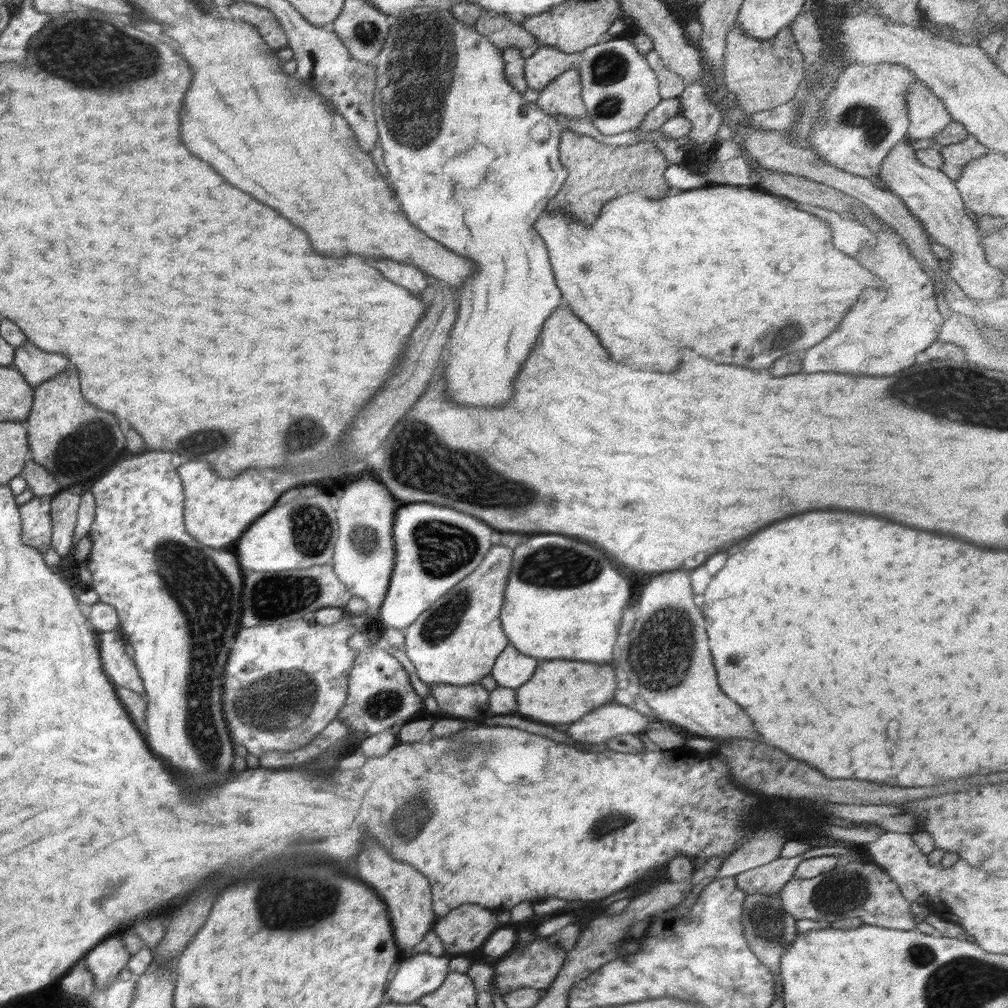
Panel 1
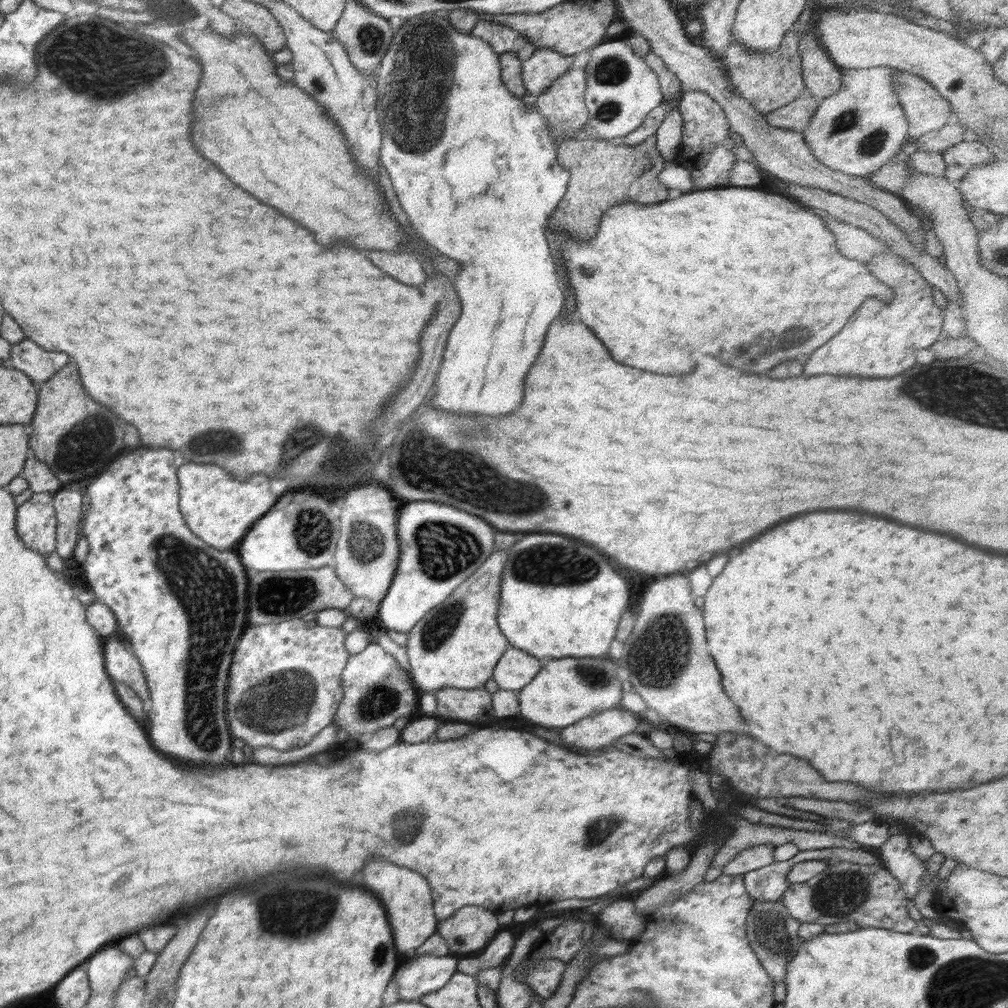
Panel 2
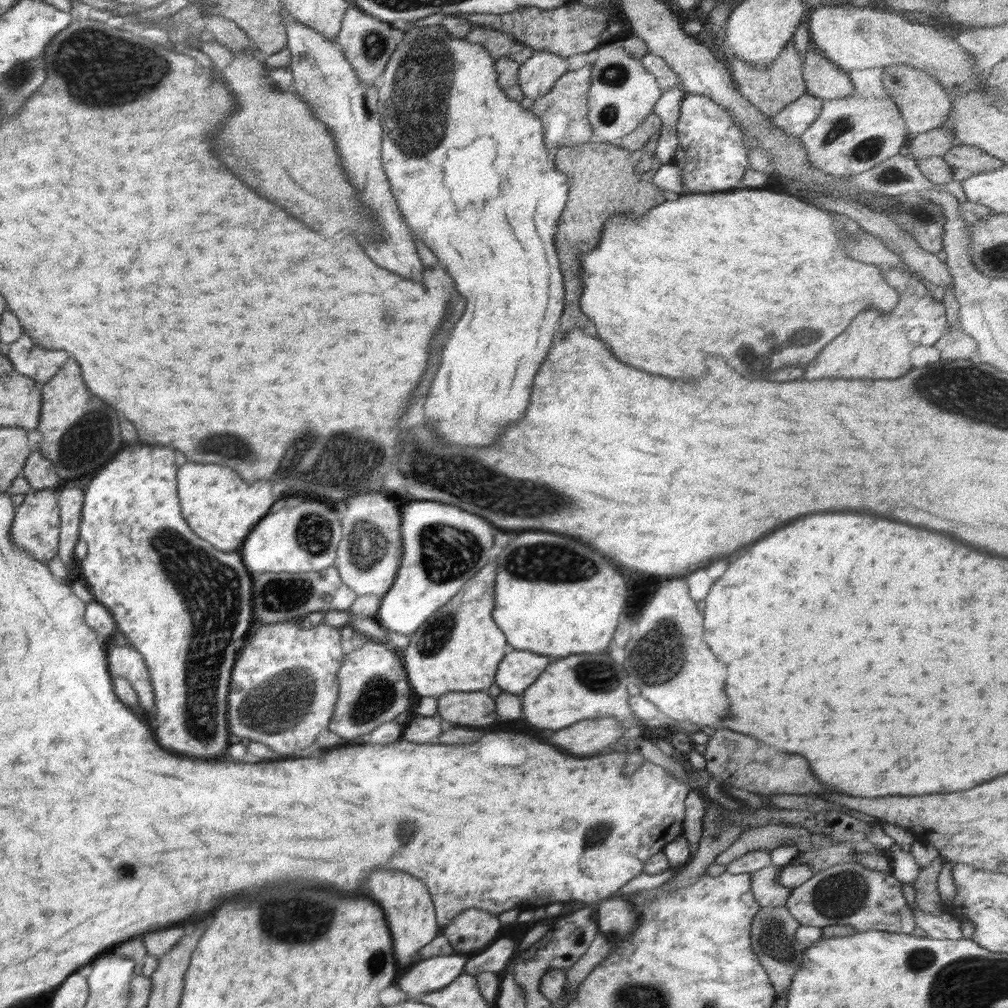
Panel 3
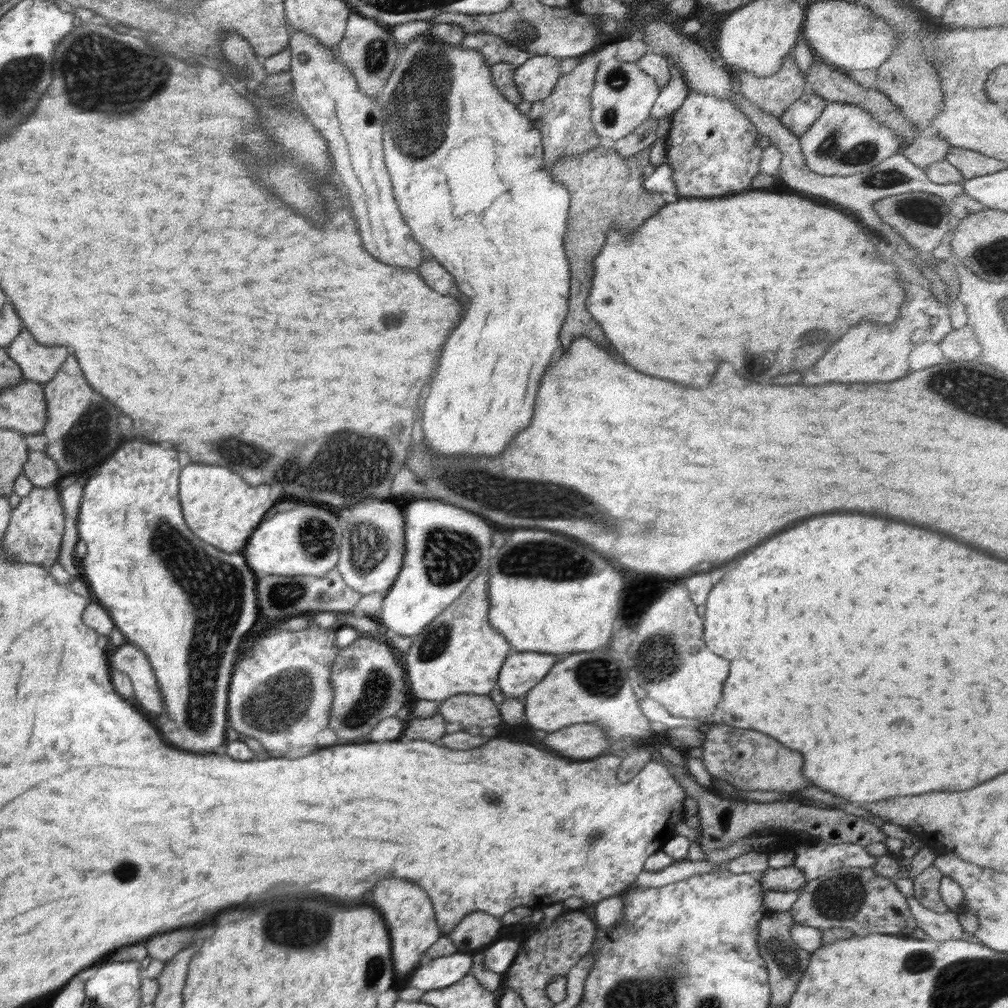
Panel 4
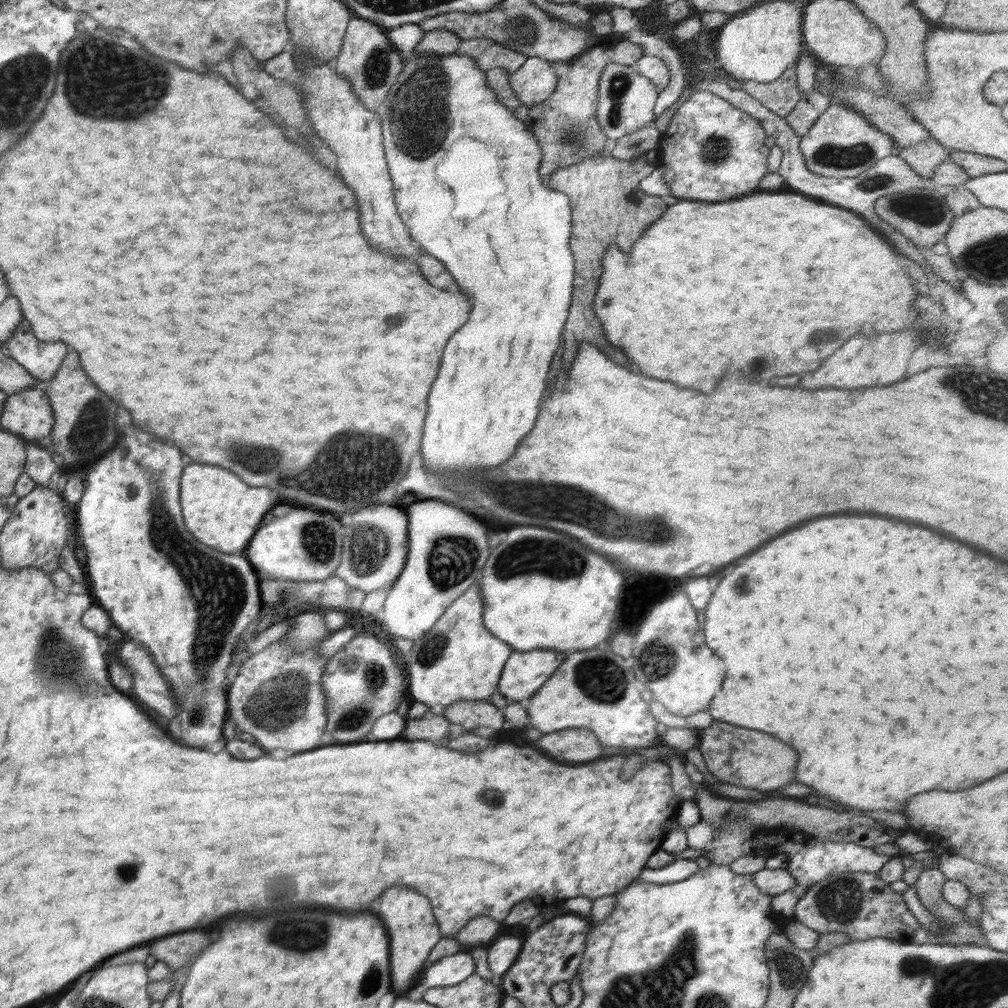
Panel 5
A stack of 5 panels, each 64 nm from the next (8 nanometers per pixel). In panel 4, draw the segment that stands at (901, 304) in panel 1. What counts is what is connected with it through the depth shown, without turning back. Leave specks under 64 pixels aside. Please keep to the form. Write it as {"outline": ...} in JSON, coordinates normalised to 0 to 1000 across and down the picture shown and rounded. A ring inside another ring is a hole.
{"outline":[[[897,280],[897,284],[901,286],[901,298],[897,300],[895,306],[895,313],[889,321],[885,323],[875,323],[869,325],[865,321],[851,321],[849,325],[845,325],[845,329],[841,329],[839,333],[835,333],[815,355],[813,359],[810,359],[810,363],[806,363],[798,375],[795,375],[796,381],[800,383],[810,383],[810,381],[821,381],[821,379],[833,379],[833,381],[863,381],[863,379],[885,379],[891,375],[897,375],[901,371],[901,353],[907,347],[907,343],[920,339],[933,339],[938,331],[942,331],[946,325],[942,320],[940,313],[941,306],[929,298],[928,293],[923,286],[917,286],[912,282],[901,282]]]}

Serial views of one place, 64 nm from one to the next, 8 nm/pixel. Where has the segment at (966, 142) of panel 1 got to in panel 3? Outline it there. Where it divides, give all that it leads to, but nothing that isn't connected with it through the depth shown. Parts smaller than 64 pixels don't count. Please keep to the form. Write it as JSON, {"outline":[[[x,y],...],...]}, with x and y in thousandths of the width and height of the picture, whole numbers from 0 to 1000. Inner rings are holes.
{"outline":[[[948,143],[936,156],[936,159],[944,167],[944,179],[950,183],[966,173],[988,169],[988,167],[996,165],[996,160],[975,151],[973,148],[957,144]]]}

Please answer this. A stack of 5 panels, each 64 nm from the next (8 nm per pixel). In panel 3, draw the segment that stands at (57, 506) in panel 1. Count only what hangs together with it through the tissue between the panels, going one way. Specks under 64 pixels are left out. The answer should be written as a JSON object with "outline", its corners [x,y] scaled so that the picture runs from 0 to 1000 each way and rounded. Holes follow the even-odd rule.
{"outline":[[[60,484],[58,503],[60,507],[60,542],[58,542],[58,554],[63,562],[71,560],[74,553],[74,542],[78,537],[80,520],[80,508],[82,504],[83,486],[73,484]]]}

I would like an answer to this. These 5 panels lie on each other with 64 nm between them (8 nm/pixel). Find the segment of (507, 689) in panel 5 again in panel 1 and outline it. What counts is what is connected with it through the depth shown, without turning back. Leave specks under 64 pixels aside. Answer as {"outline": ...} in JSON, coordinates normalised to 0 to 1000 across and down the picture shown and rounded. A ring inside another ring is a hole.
{"outline":[[[505,639],[492,653],[486,669],[495,681],[512,684],[528,673],[532,663],[532,652],[524,651]]]}

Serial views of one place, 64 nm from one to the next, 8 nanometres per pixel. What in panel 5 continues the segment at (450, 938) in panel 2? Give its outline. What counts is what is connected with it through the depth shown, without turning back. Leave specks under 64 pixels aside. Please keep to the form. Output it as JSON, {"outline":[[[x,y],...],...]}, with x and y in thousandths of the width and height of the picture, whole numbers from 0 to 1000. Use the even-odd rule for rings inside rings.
{"outline":[[[472,909],[450,931],[456,936],[456,942],[465,944],[468,939],[483,938],[492,933],[496,916],[497,914],[490,913],[486,909]]]}

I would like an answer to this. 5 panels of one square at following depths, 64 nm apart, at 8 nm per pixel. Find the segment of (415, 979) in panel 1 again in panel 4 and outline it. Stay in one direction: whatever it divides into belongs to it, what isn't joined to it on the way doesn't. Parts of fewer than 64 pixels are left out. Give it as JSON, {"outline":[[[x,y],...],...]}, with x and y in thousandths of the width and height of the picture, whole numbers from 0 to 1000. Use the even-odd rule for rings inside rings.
{"outline":[[[452,944],[427,952],[405,968],[403,978],[419,984],[448,978],[467,964],[468,946]]]}

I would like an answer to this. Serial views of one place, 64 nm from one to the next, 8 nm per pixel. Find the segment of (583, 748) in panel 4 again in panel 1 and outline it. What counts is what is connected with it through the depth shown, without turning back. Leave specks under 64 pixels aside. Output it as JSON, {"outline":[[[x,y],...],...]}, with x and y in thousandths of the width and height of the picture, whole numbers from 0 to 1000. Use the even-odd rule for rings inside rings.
{"outline":[[[605,696],[565,717],[563,730],[577,738],[597,738],[609,730],[639,726],[646,714],[629,701]]]}

